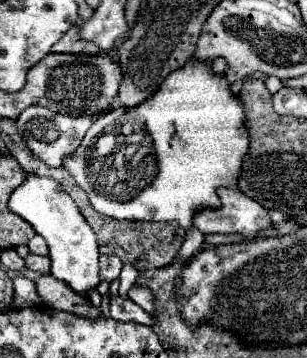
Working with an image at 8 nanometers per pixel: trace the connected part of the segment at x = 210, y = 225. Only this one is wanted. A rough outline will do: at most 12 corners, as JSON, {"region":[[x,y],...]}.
{"region":[[218,188],[222,206],[198,210],[202,234],[256,238],[268,212],[236,188]]}

